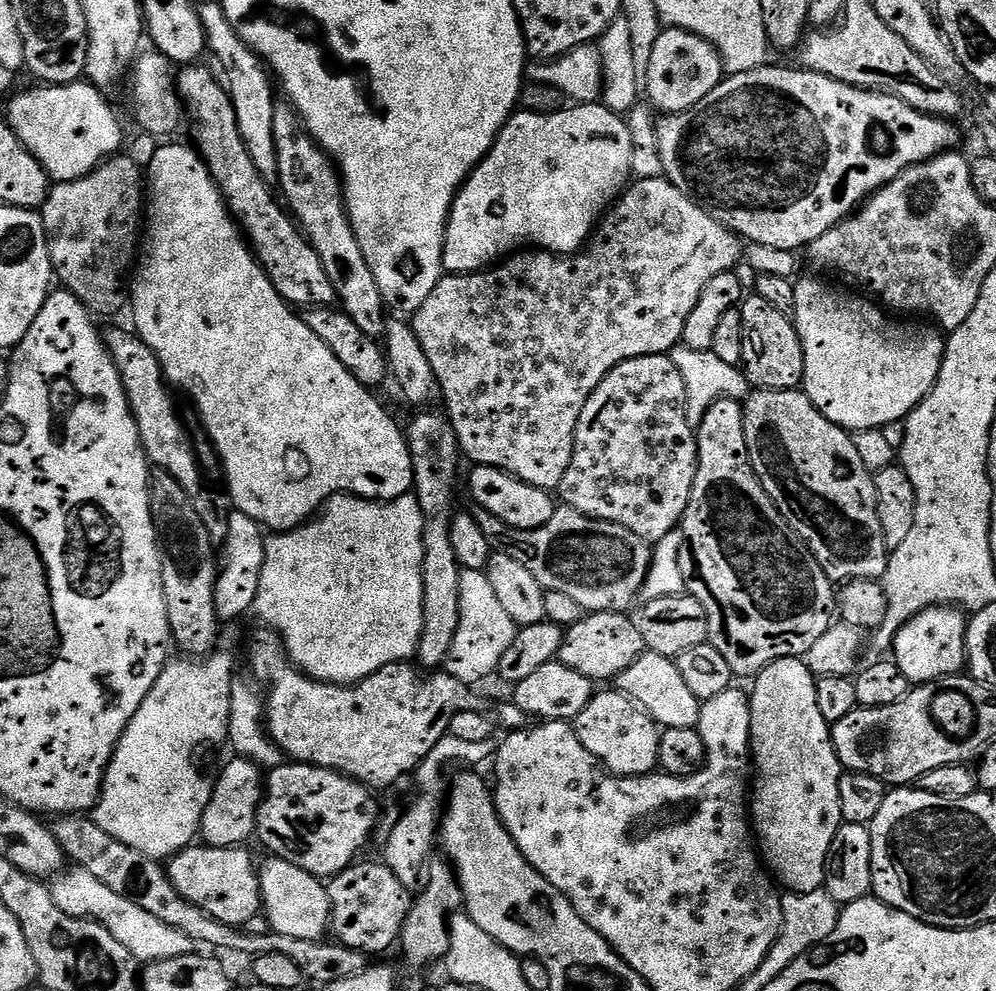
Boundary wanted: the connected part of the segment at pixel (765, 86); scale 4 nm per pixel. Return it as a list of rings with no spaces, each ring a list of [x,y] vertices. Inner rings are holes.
[[[772,67],[746,70],[742,74],[733,76],[725,75],[718,87],[710,90],[710,94],[706,94],[702,102],[694,105],[692,111],[664,114],[656,120],[658,150],[661,152],[664,167],[663,175],[678,190],[682,190],[682,194],[692,197],[717,222],[736,233],[748,244],[774,246],[774,250],[787,252],[807,249],[809,244],[822,238],[826,230],[848,219],[869,196],[887,186],[894,178],[898,178],[898,174],[902,174],[910,166],[921,164],[940,155],[941,152],[955,149],[956,143],[960,140],[960,132],[952,125],[955,123],[951,119],[931,116],[929,112],[919,112],[914,106],[902,102],[902,98],[892,96],[888,92],[872,92],[868,88],[855,88],[821,72],[801,70],[799,67],[796,67],[797,69]]]

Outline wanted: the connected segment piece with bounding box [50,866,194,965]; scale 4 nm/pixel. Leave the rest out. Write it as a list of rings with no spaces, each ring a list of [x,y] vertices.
[[[69,867],[51,881],[50,887],[54,906],[58,906],[62,914],[70,914],[74,918],[83,920],[93,920],[106,926],[106,930],[110,930],[110,934],[114,934],[114,938],[118,938],[118,942],[122,942],[122,946],[130,950],[132,959],[137,962],[149,965],[156,960],[193,955],[194,943],[182,930],[167,925],[159,918],[154,918],[149,911],[142,910],[133,902],[114,893],[105,883],[94,878],[94,875],[84,868]]]

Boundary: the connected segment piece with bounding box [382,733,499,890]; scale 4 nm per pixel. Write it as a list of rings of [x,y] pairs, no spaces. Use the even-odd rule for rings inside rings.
[[[448,733],[439,740],[434,749],[430,750],[430,754],[416,769],[412,778],[416,786],[416,796],[404,814],[402,812],[397,817],[394,828],[382,844],[384,848],[382,862],[388,869],[394,871],[394,875],[409,890],[419,887],[427,863],[433,855],[434,842],[437,843],[438,840],[440,821],[448,793],[448,780],[443,774],[448,760],[460,764],[456,766],[478,768],[478,765],[486,761],[489,763],[495,757],[498,748],[499,739],[494,736],[486,742],[465,742]]]

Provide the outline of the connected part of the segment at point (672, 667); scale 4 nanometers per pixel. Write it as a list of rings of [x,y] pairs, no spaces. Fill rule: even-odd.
[[[645,650],[629,668],[618,678],[619,691],[629,696],[636,704],[643,708],[661,729],[673,728],[686,730],[696,728],[700,723],[700,706],[702,701],[697,698],[690,686],[678,674],[678,666],[671,656],[654,654]]]

